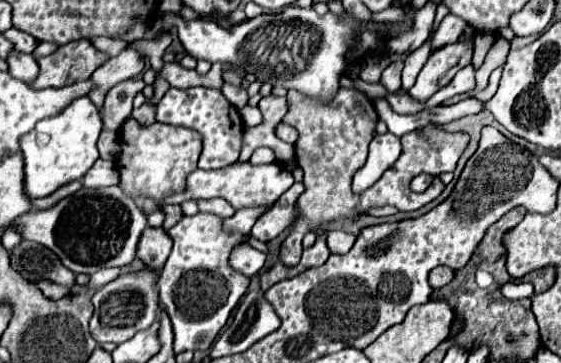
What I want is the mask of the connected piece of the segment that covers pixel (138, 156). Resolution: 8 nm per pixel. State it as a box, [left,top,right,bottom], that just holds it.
[117,119,201,201]

